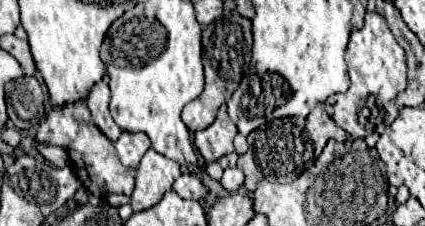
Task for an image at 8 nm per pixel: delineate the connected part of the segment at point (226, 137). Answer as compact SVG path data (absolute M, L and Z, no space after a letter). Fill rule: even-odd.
M221 106L215 122L205 130L195 132L195 148L199 150L205 162L215 162L221 156L233 152L235 134L237 134L237 126L229 120L227 106Z

